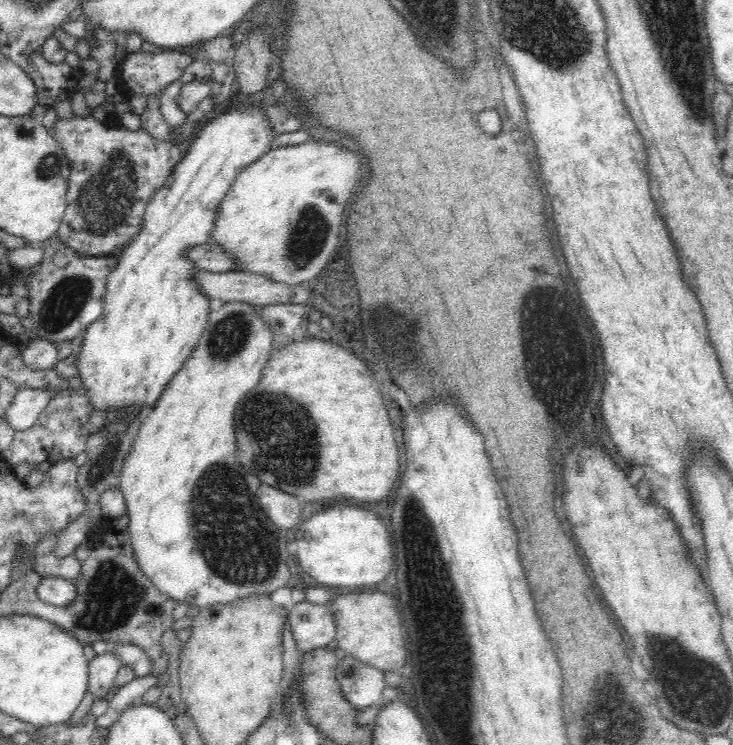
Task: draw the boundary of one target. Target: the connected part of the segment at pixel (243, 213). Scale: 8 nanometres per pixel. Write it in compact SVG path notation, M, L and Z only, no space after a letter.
M305 142L304 144L297 145L284 145L274 146L271 152L264 154L256 163L253 163L250 167L247 167L243 172L240 172L236 176L236 180L232 182L231 187L228 188L228 192L224 194L222 202L220 202L220 208L216 210L216 216L214 216L215 228L212 230L208 243L216 243L226 251L230 253L232 261L234 261L234 271L250 271L256 274L260 273L266 275L274 282L284 282L288 284L298 284L308 282L310 279L314 279L316 275L321 273L321 270L326 266L326 262L330 260L330 254L334 252L334 248L338 246L338 236L342 234L343 218L347 212L348 204L354 196L354 192L362 186L364 182L364 161L362 161L361 154L358 152L352 152L344 146L338 146L338 144L332 144L332 142Z

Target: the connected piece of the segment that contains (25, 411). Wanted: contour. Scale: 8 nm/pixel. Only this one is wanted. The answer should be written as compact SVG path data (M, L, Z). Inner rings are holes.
M38 389L19 390L10 406L6 409L4 417L15 431L23 431L30 428L44 408L48 400L52 398L52 391Z

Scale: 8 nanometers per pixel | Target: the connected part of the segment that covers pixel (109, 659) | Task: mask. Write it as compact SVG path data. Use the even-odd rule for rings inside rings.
M112 650L105 654L96 655L88 662L89 682L88 692L91 692L95 700L106 699L107 692L114 686L117 672L121 667L118 657Z

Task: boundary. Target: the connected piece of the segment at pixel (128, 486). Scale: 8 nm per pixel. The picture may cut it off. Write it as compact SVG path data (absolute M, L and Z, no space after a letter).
M228 301L222 304L215 312L210 312L208 322L196 348L184 361L179 372L161 392L160 398L153 404L150 411L143 418L143 423L138 429L136 438L133 440L132 448L124 461L119 489L123 492L126 501L127 514L129 516L128 532L130 533L134 559L141 569L141 572L156 586L160 592L172 598L178 605L190 605L192 608L212 607L215 605L227 606L236 603L238 600L250 596L267 596L279 588L286 587L291 572L288 568L290 553L286 550L288 542L280 544L280 530L266 518L266 513L258 506L258 486L260 480L254 474L238 474L240 462L236 460L236 436L234 436L234 410L236 404L242 400L242 396L252 390L262 377L262 372L272 354L272 329L268 327L268 321L262 319L258 309L254 305Z

